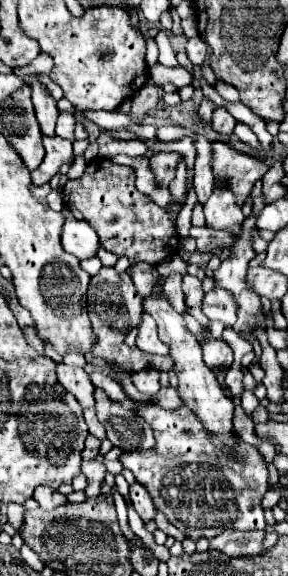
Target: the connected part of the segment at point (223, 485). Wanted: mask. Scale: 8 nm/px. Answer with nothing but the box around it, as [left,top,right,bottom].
[119,403,269,541]

